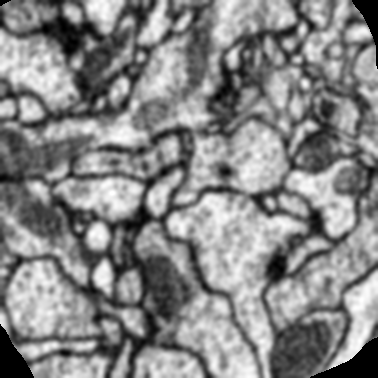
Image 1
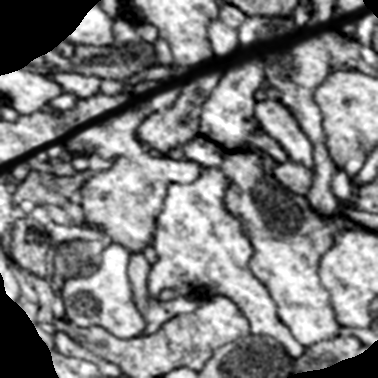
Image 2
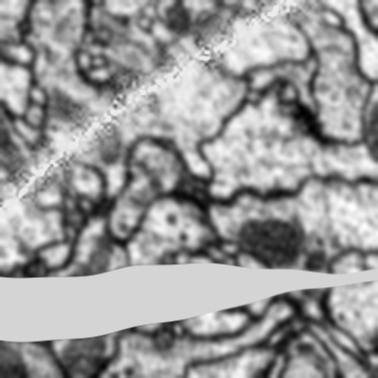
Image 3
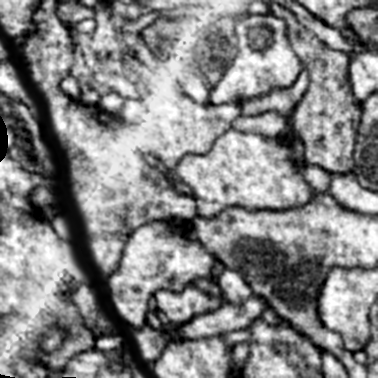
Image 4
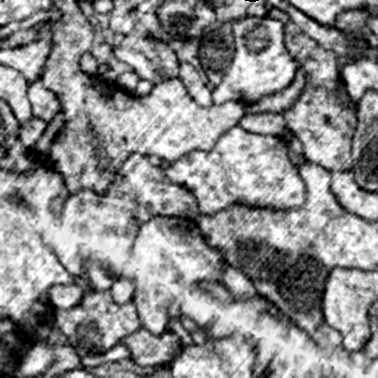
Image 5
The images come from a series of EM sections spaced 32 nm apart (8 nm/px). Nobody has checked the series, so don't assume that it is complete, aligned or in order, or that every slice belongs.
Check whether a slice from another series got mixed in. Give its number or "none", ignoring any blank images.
none

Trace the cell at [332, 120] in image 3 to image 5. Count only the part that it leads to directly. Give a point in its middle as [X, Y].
[325, 118]

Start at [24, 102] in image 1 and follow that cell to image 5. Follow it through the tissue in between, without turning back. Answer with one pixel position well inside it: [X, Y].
[67, 297]

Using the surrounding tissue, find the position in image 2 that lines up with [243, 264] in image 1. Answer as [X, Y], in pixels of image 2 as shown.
[214, 262]

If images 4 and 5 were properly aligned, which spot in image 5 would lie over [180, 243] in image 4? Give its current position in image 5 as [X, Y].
[183, 241]

